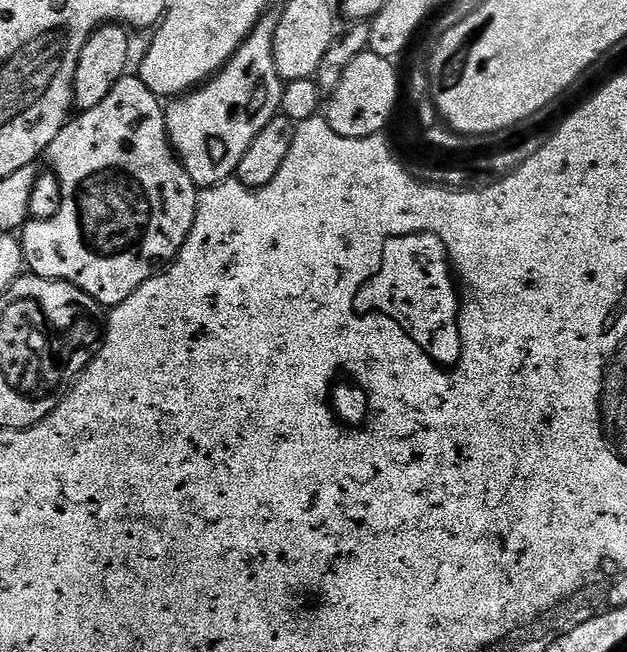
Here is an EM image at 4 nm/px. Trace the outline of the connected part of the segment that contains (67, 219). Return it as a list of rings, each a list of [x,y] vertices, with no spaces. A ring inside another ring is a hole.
[[[125,74],[118,82],[118,86],[114,86],[114,90],[110,90],[110,94],[106,94],[106,98],[102,98],[102,102],[98,102],[98,106],[91,108],[87,114],[73,115],[64,125],[46,153],[47,159],[52,159],[51,171],[55,172],[56,177],[60,180],[62,206],[59,208],[58,214],[54,214],[54,218],[29,219],[19,233],[20,245],[24,251],[24,262],[31,275],[41,276],[47,280],[61,280],[78,286],[105,309],[111,310],[117,308],[122,302],[126,302],[126,298],[130,298],[130,294],[134,294],[134,290],[138,290],[138,286],[145,284],[152,276],[176,259],[180,247],[186,242],[186,238],[194,226],[198,186],[192,181],[190,174],[186,174],[186,170],[180,164],[179,156],[172,151],[168,138],[168,127],[164,121],[165,111],[161,97],[155,96],[146,87],[141,82],[139,75]]]

